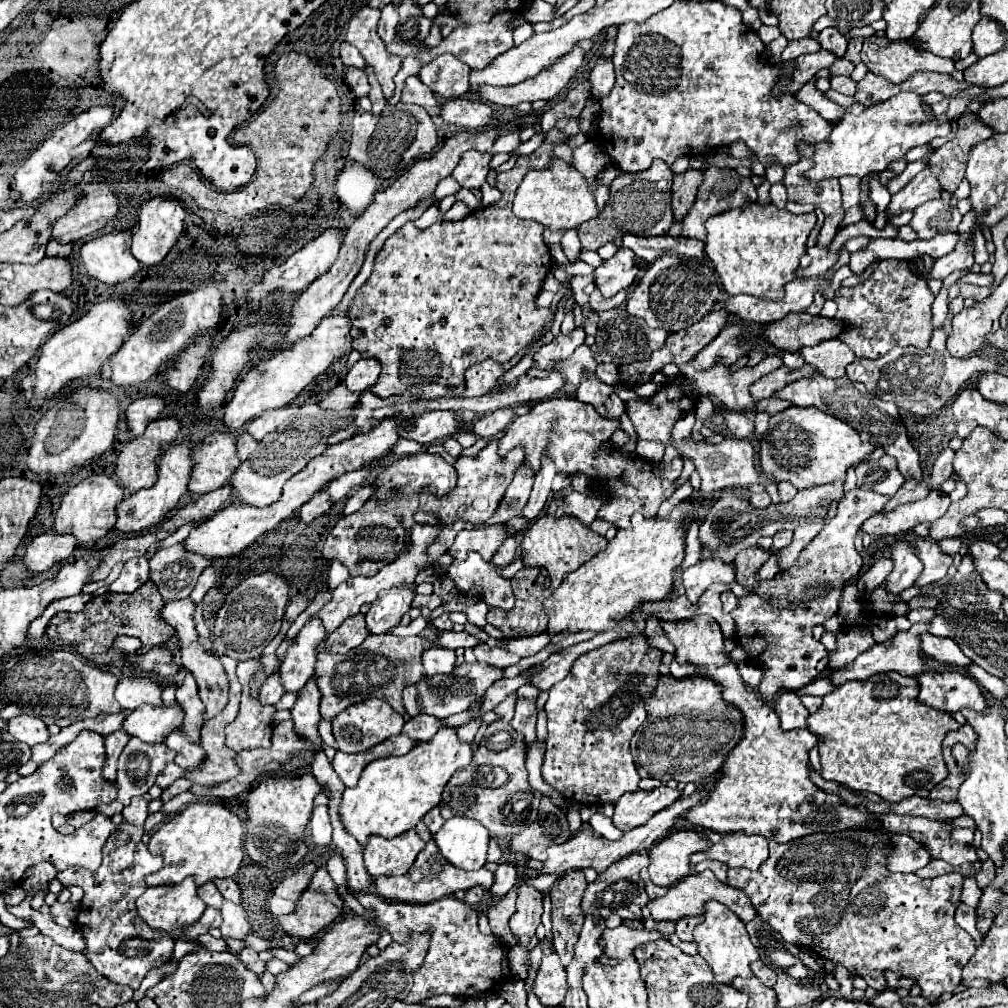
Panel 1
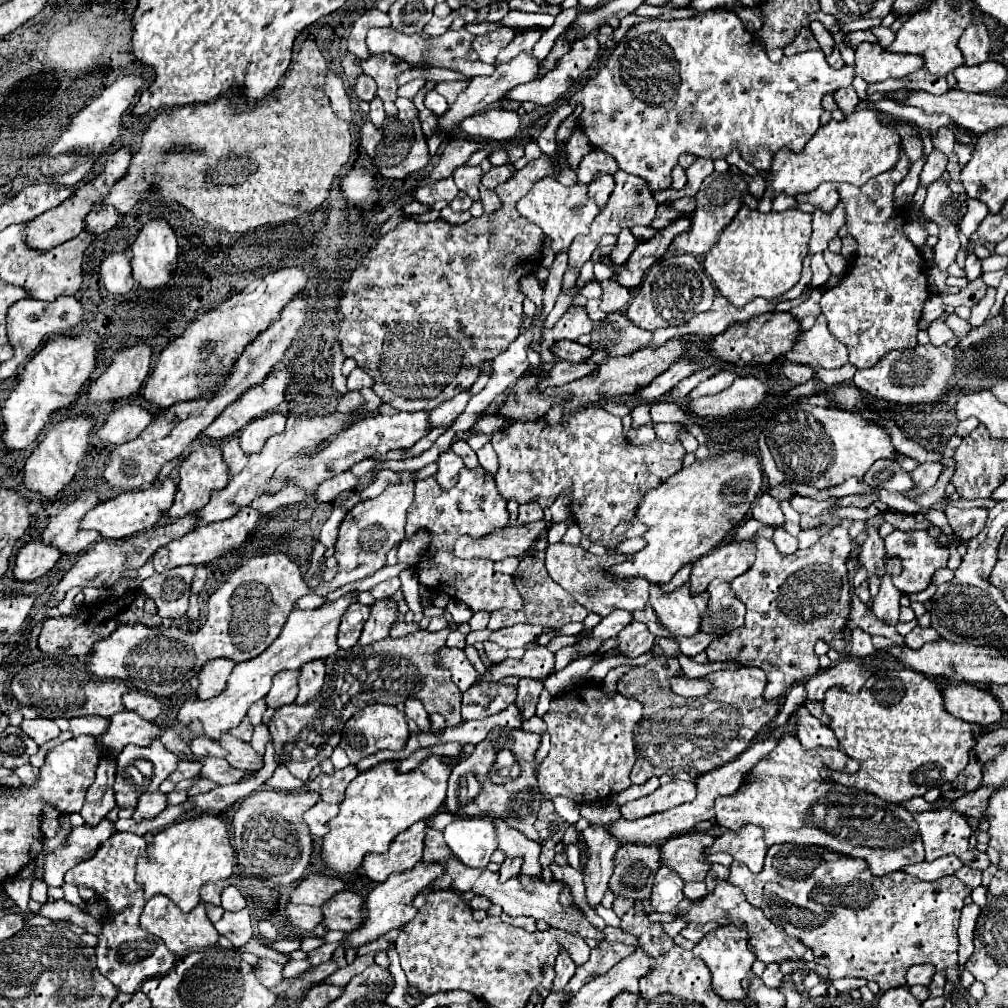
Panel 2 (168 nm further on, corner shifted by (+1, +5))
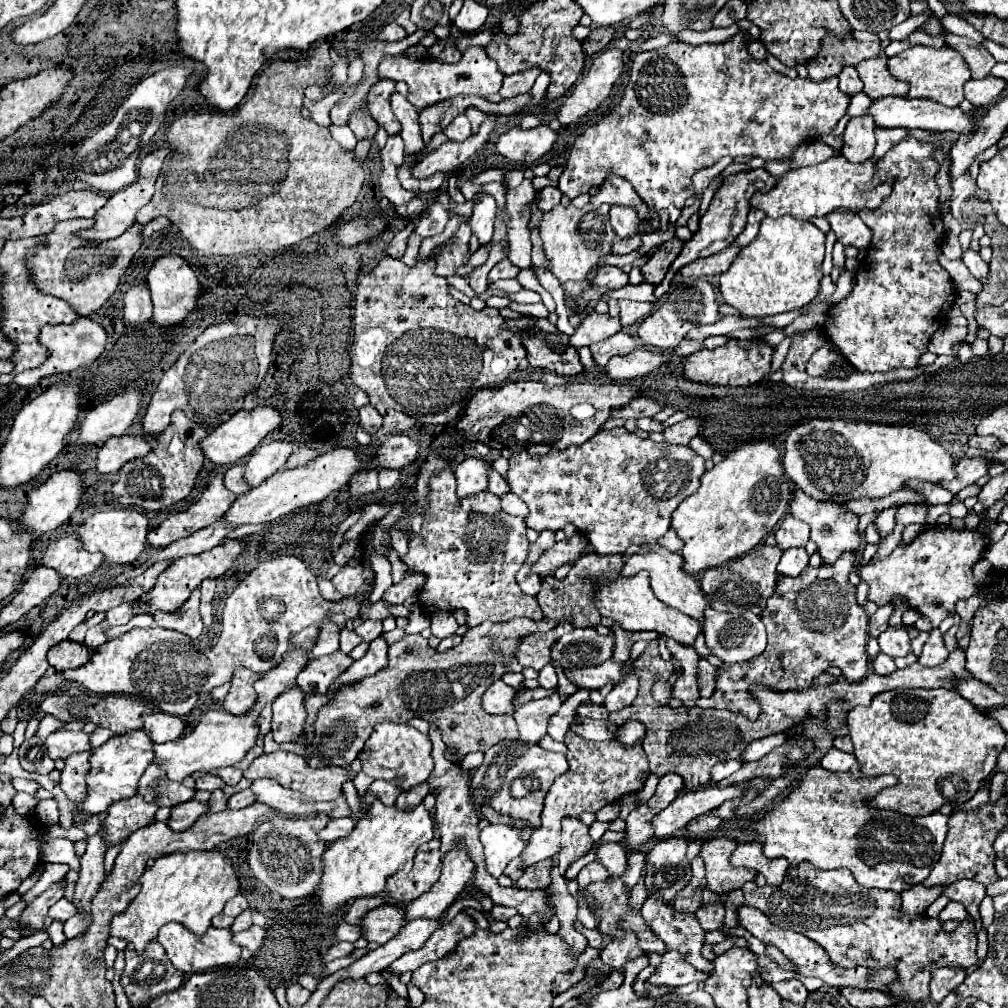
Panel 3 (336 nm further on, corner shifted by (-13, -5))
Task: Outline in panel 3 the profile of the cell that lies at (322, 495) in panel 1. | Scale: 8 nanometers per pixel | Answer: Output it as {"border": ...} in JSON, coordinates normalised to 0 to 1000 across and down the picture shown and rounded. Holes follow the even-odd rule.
{"border":[[[375,465],[357,467],[357,471],[353,471],[353,475],[349,475],[349,479],[347,479],[347,489],[351,493],[359,493],[359,491],[371,489],[371,487],[375,487]]]}

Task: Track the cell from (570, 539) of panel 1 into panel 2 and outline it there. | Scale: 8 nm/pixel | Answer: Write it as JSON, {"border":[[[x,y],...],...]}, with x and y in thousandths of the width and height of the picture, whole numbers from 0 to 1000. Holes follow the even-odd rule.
{"border":[[[550,539],[542,543],[542,564],[546,572],[558,580],[575,600],[579,600],[583,606],[593,608],[595,612],[601,612],[609,604],[619,604],[619,606],[629,606],[629,604],[639,604],[643,596],[643,582],[645,578],[639,574],[611,574],[601,568],[601,564],[593,563],[605,563],[621,553],[591,553],[577,545],[575,541],[560,541],[560,539]]]}

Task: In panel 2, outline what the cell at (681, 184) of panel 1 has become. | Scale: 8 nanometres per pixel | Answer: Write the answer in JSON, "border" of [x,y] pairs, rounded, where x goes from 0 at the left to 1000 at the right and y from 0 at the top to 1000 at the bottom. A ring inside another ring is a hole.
{"border":[[[667,199],[655,201],[655,203],[653,203],[653,209],[651,209],[651,215],[649,215],[649,219],[647,219],[647,225],[659,227],[661,223],[665,223],[665,219],[671,219],[673,215],[685,215],[685,211],[671,209],[671,207],[667,205]]]}

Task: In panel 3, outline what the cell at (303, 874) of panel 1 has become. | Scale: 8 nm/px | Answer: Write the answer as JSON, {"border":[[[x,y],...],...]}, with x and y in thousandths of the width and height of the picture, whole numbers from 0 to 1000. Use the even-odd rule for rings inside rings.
{"border":[[[377,888],[353,892],[353,894],[347,898],[347,902],[343,904],[341,914],[343,914],[343,916],[349,916],[349,918],[357,918],[357,912],[359,912],[365,904],[369,904],[369,902],[373,902],[373,900],[379,900],[379,898],[383,898],[383,894],[381,894],[381,890],[377,890]]]}

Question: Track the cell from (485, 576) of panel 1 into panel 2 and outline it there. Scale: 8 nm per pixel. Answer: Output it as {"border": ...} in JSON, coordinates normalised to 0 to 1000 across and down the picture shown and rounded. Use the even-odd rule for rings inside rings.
{"border":[[[460,463],[454,471],[454,479],[446,487],[437,487],[430,472],[413,477],[413,493],[405,505],[403,517],[403,533],[415,525],[423,525],[429,529],[429,539],[425,549],[413,561],[413,568],[417,578],[431,584],[433,588],[442,588],[448,594],[462,598],[468,606],[492,606],[498,602],[518,604],[518,592],[512,586],[508,572],[498,570],[488,564],[488,557],[481,559],[474,554],[456,555],[450,551],[450,537],[464,529],[468,533],[484,531],[492,523],[504,521],[502,495],[494,489],[490,473],[480,465],[464,465]]]}

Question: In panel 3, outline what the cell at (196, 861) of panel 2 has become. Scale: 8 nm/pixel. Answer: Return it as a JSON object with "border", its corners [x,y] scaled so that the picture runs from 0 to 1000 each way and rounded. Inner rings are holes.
{"border":[[[212,842],[212,844],[187,844],[183,846],[169,846],[163,848],[159,852],[153,854],[151,860],[147,860],[141,870],[137,872],[139,876],[139,886],[137,890],[127,898],[127,902],[123,906],[117,906],[111,910],[111,928],[113,930],[121,930],[125,934],[129,934],[133,938],[133,941],[141,947],[145,938],[149,934],[153,934],[157,930],[157,924],[161,918],[175,914],[181,916],[185,922],[188,922],[192,928],[202,928],[204,922],[210,918],[210,910],[220,906],[222,898],[236,888],[236,872],[232,866],[230,856],[222,850],[220,844]]]}

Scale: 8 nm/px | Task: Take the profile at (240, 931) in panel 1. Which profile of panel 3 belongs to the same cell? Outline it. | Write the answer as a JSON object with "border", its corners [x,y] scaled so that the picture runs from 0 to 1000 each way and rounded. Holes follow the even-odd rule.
{"border":[[[250,918],[250,920],[244,922],[244,924],[232,926],[232,928],[230,928],[230,934],[236,936],[238,939],[246,939],[248,943],[254,943],[254,941],[260,938],[260,934],[262,934],[262,922],[256,920],[256,918]]]}

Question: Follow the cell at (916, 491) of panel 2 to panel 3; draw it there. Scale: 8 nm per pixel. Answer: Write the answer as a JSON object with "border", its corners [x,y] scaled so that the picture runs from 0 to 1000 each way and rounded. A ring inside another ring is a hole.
{"border":[[[956,453],[956,455],[952,455],[952,459],[948,459],[950,473],[944,475],[944,477],[935,479],[935,483],[938,483],[938,485],[944,487],[944,489],[950,489],[950,487],[954,487],[958,481],[964,481],[964,479],[968,479],[974,471],[978,471],[984,459],[986,459],[986,457],[984,457],[984,455],[978,455],[978,453],[964,453],[964,455]]]}

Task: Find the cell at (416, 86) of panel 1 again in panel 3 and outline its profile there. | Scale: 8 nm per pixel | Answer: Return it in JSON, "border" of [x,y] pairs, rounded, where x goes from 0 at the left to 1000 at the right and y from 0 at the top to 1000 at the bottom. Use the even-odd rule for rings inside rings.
{"border":[[[456,112],[456,114],[452,114],[450,116],[450,120],[440,128],[440,132],[448,138],[448,140],[460,140],[460,138],[464,138],[466,134],[468,134],[468,130],[466,130],[466,122],[464,122],[464,116],[460,114],[460,112]]]}

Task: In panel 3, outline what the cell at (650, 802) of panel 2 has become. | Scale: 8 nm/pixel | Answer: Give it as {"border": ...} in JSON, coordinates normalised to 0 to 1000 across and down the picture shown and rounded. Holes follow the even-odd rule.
{"border":[[[708,779],[694,783],[694,785],[685,785],[681,789],[675,789],[657,807],[653,807],[647,813],[649,828],[653,832],[665,830],[669,824],[681,820],[685,813],[704,807],[704,805],[712,803],[718,795],[724,795],[724,793],[730,793],[736,789],[738,789],[738,781],[714,783]]]}

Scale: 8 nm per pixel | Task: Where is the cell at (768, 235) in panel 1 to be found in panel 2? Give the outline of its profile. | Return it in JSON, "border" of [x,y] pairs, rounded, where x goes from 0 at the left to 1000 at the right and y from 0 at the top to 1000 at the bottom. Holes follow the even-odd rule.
{"border":[[[734,205],[728,219],[720,223],[712,243],[698,255],[698,267],[706,275],[714,293],[726,303],[736,305],[750,295],[768,297],[784,289],[796,273],[796,259],[802,253],[802,239],[806,233],[806,213],[792,207],[784,209],[746,209]]]}

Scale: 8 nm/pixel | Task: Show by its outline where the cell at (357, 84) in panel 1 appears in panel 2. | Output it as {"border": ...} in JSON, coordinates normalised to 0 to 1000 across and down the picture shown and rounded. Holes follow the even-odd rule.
{"border":[[[357,74],[353,78],[353,84],[351,84],[351,94],[359,100],[369,100],[371,94],[373,94],[373,84],[371,84],[371,78],[365,76],[365,74]]]}

